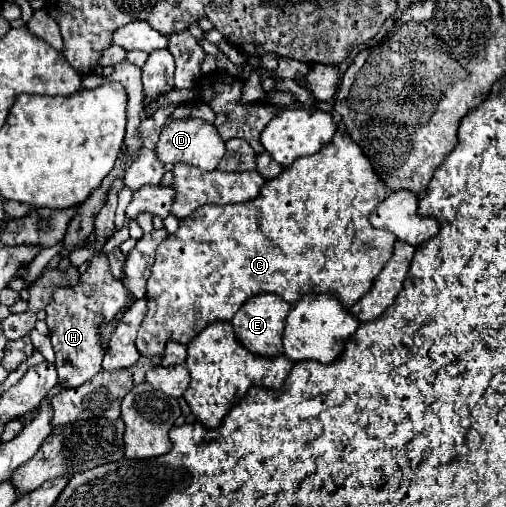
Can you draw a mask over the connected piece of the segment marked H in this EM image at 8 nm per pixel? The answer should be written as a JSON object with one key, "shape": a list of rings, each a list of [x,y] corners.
{"shape":[[[117,177],[111,183],[111,189],[107,193],[107,201],[99,215],[95,217],[95,257],[89,261],[89,267],[85,273],[79,275],[79,281],[69,287],[55,287],[53,297],[45,307],[45,323],[49,327],[50,340],[55,353],[55,368],[59,371],[59,383],[61,389],[71,389],[77,385],[83,385],[93,375],[101,371],[101,359],[103,359],[103,343],[101,343],[101,329],[109,325],[123,309],[133,305],[135,297],[127,291],[121,279],[115,279],[107,255],[103,253],[103,247],[111,233],[115,231],[115,209],[119,191],[123,189],[123,179]]]}

